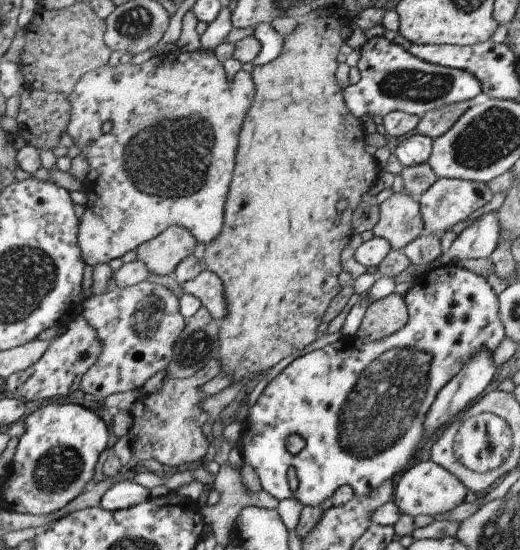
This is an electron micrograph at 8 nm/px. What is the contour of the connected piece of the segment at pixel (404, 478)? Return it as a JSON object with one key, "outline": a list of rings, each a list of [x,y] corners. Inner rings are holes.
{"outline":[[[430,459],[414,460],[398,476],[392,502],[402,514],[436,516],[452,510],[464,501],[466,487],[451,472]]]}

